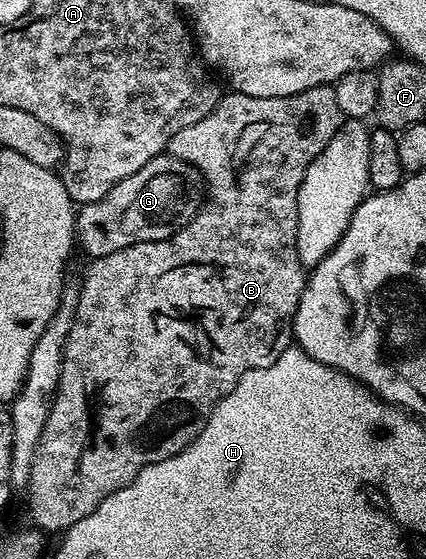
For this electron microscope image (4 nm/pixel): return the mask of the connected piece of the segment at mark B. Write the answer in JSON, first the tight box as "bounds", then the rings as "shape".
{"bounds":[27,85,345,533],"shape":[[[331,85],[305,89],[289,96],[259,97],[227,93],[210,113],[201,117],[201,121],[181,129],[181,133],[167,142],[170,155],[195,168],[205,184],[206,198],[208,195],[211,200],[208,203],[206,200],[193,221],[189,221],[189,225],[182,227],[173,237],[165,241],[138,243],[117,253],[109,253],[90,264],[91,268],[83,279],[83,287],[78,288],[79,300],[75,306],[75,317],[71,321],[67,343],[63,347],[59,388],[55,390],[51,412],[45,421],[39,444],[35,447],[35,464],[31,467],[29,484],[31,500],[27,507],[31,510],[30,522],[36,528],[44,533],[68,531],[74,523],[81,521],[81,517],[89,517],[89,513],[93,513],[93,509],[97,509],[105,497],[117,493],[117,489],[129,486],[137,473],[141,473],[141,469],[181,453],[181,449],[189,446],[203,432],[203,426],[209,421],[213,409],[233,390],[245,373],[273,365],[283,350],[292,346],[295,314],[305,286],[305,268],[297,253],[297,193],[301,189],[305,169],[309,169],[321,149],[333,141],[344,122],[345,116],[341,113],[341,105],[337,105],[335,88]]]}

